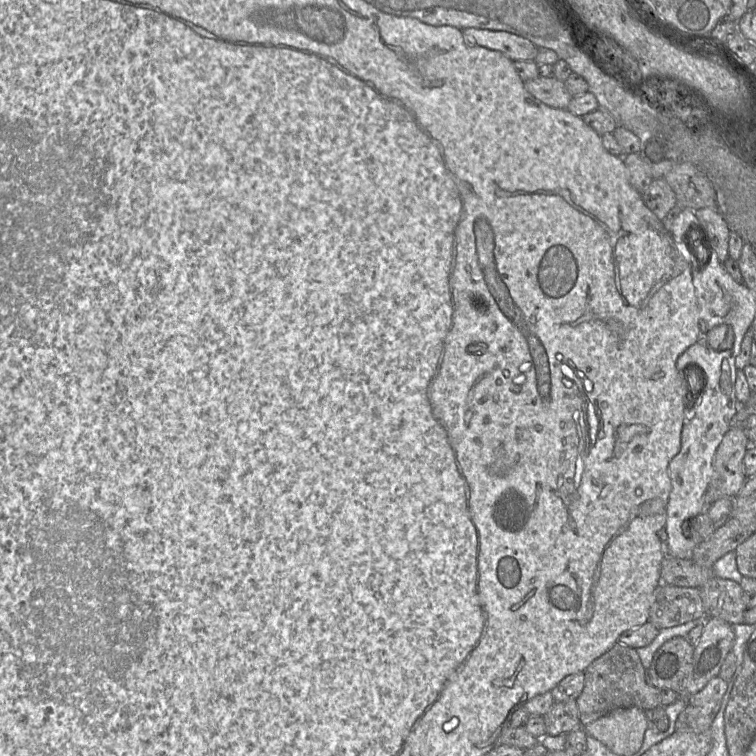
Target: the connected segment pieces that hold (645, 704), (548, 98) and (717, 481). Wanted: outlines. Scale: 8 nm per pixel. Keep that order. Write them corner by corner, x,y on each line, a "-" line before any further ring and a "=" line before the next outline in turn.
617,643
591,663
584,673
585,686
576,699
581,727
618,708
635,706
647,711
661,705
661,690
649,683
647,669
643,667
635,648
=
538,76
523,84
528,93
551,108
567,109
572,98
565,84
555,77
=
732,426
723,437
713,458
713,475
708,485
708,493
714,502
718,498
735,498
738,496
747,477
744,473
743,459
750,442
744,433
742,426

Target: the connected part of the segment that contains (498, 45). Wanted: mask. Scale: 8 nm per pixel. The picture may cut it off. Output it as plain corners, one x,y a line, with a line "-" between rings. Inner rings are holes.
467,28
462,35
467,44
501,52
513,61
531,61
538,48
528,39
506,31

